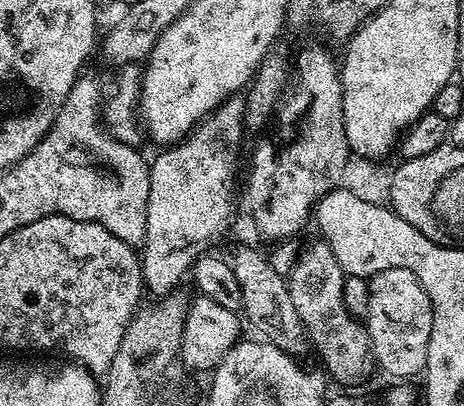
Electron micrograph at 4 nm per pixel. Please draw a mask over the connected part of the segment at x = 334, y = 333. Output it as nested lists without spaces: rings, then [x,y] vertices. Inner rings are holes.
[[[317,240],[305,249],[304,247],[301,249],[286,283],[290,290],[291,302],[294,303],[294,310],[297,311],[299,320],[303,323],[307,339],[312,343],[313,349],[318,350],[324,362],[322,366],[325,373],[334,382],[336,380],[344,386],[356,386],[362,383],[371,371],[373,372],[374,361],[367,327],[359,319],[355,319],[345,307],[343,298],[344,280],[344,272],[338,266],[338,260],[334,257],[334,252],[323,240]]]

